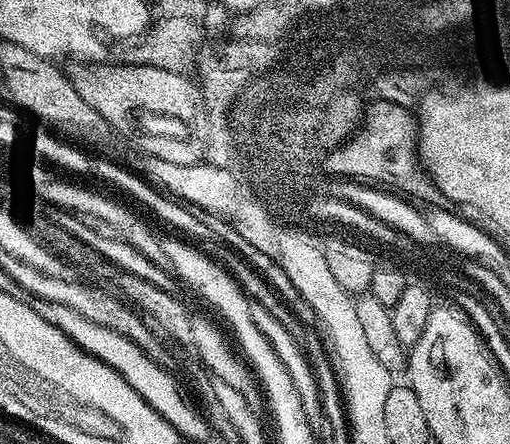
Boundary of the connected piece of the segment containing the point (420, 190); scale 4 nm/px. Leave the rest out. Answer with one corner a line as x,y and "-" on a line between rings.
399,104
395,107
375,107
371,111
371,119
367,119
367,131
351,143
351,147
343,147
343,151
335,151
331,155
331,171
351,171
351,175
367,175
367,179
383,179
383,183
395,183
399,191
411,191
411,195
419,195
419,199
430,199
434,203
440,203
443,207
443,199
440,198
435,187
419,175
419,167
415,167
415,155
411,155
411,119
399,111

